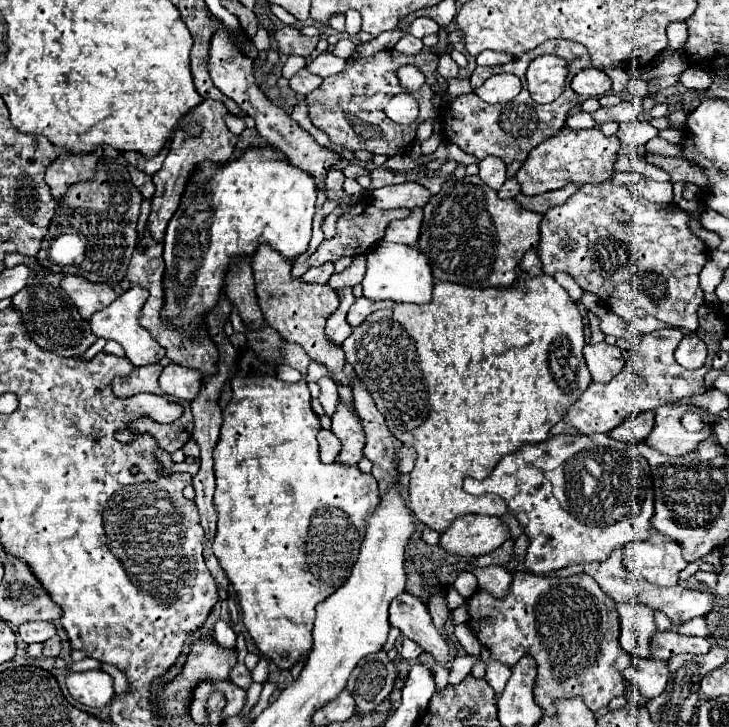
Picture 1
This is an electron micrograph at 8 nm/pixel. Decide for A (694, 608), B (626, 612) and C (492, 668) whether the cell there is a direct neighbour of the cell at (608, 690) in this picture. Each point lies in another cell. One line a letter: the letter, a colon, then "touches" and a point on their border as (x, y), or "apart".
A: touches (591, 577)
B: touches (619, 633)
C: touches (495, 658)

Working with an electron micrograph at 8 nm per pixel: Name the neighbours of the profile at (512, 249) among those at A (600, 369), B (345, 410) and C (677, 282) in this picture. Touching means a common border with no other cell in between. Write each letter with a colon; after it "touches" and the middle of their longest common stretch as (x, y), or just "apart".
A: apart
B: apart
C: touches (539, 232)

